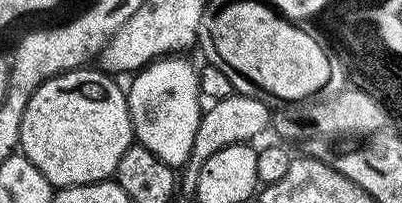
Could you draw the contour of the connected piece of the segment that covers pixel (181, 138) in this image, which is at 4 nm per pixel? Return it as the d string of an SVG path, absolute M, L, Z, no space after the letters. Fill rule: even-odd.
M172 55L158 58L145 66L144 69L136 72L132 76L132 83L127 87L126 97L128 99L128 114L132 119L132 131L134 140L147 147L153 155L163 160L168 166L174 169L184 168L186 162L192 160L191 150L199 142L195 139L195 134L201 122L203 103L200 79L197 65L193 65L183 55Z

